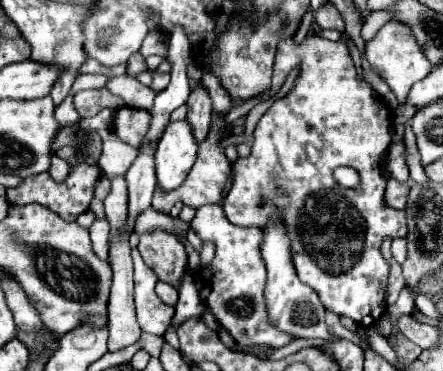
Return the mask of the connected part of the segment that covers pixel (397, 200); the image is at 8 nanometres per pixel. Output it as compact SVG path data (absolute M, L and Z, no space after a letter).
M388 180L386 192L384 192L384 202L386 202L386 206L396 208L396 210L404 210L406 198L408 198L408 190L410 190L408 184L400 184L400 182Z

